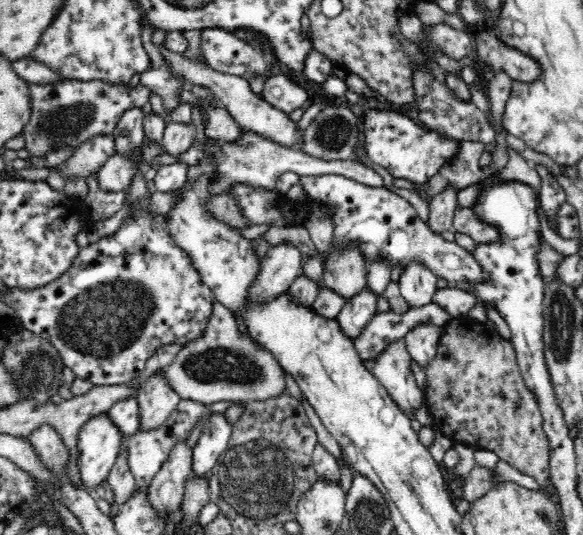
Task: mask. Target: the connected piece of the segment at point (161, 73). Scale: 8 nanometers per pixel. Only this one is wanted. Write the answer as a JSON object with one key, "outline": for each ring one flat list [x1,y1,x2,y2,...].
{"outline":[[162,65,159,69,151,69,151,71,143,73,143,75,140,76,139,84,147,86,149,91,160,95,166,110,173,109,173,107,177,107,180,104,177,91,188,89,188,87,184,88,183,85,173,77,171,71,165,65]]}

